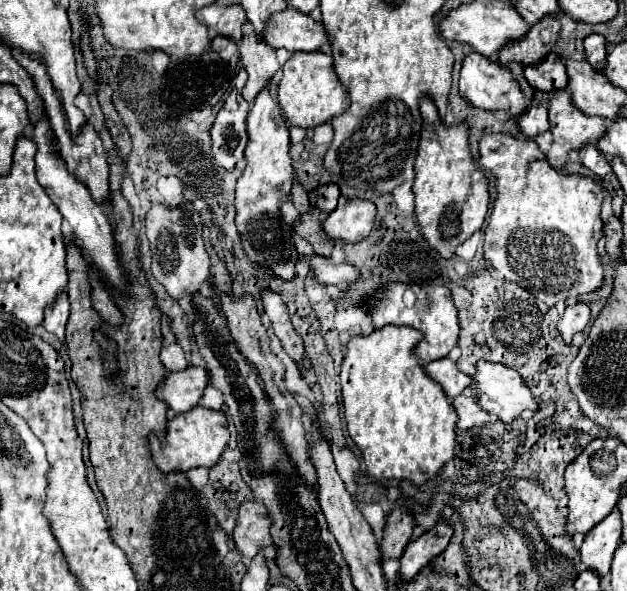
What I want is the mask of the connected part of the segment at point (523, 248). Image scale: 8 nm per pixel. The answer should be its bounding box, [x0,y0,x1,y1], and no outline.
[479,134,603,306]

